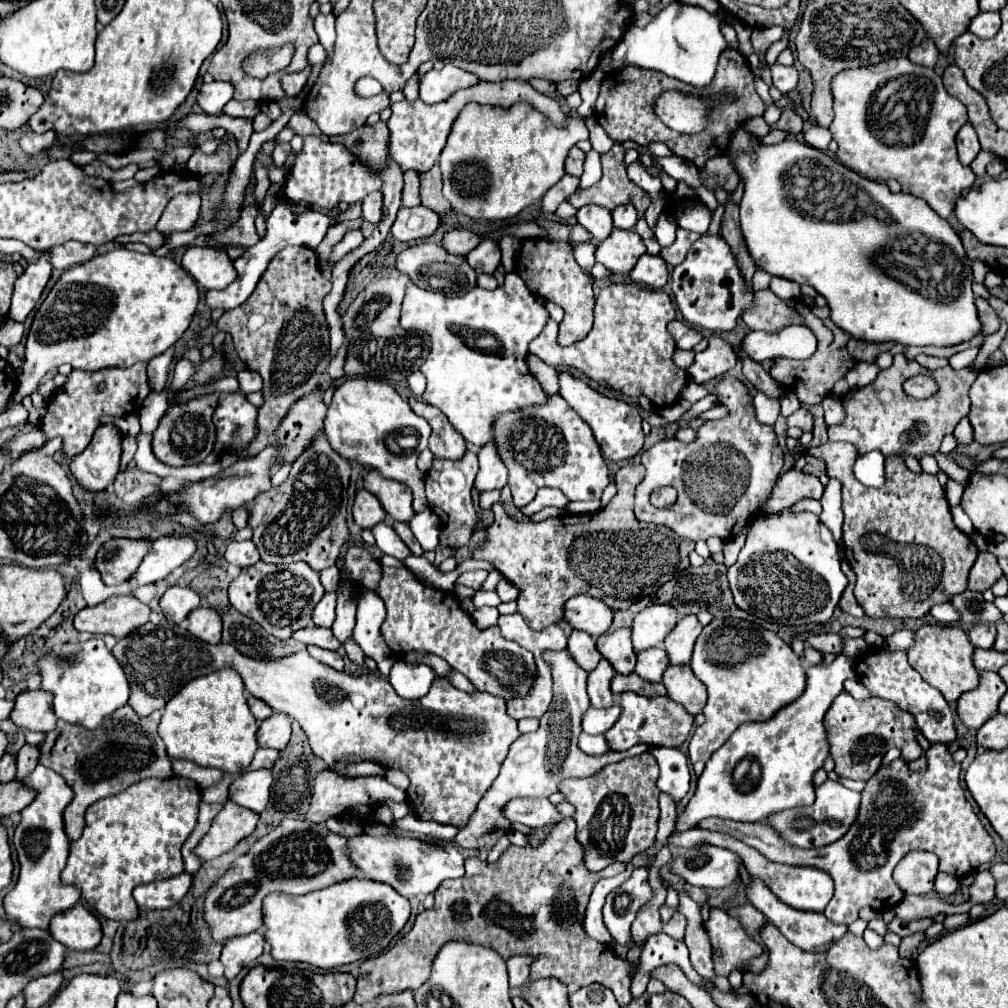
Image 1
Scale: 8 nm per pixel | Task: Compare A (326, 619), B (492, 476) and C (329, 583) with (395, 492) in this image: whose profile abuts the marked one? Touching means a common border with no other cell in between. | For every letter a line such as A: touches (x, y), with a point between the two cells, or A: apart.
A: apart
B: apart
C: apart

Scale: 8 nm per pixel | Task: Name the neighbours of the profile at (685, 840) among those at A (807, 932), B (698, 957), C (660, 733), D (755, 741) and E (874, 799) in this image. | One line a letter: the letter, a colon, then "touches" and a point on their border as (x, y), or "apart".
A: touches (781, 899)
B: apart
C: apart
D: touches (684, 830)
E: touches (776, 861)

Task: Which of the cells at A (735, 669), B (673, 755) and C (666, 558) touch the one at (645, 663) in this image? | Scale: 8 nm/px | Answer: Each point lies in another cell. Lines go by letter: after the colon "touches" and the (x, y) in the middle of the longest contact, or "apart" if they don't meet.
A: apart
B: apart
C: apart

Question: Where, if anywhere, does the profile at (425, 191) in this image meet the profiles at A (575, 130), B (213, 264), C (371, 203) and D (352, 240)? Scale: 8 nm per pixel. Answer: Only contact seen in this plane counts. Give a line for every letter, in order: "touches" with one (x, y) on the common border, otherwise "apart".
A: touches (448, 201)
B: apart
C: apart
D: apart

